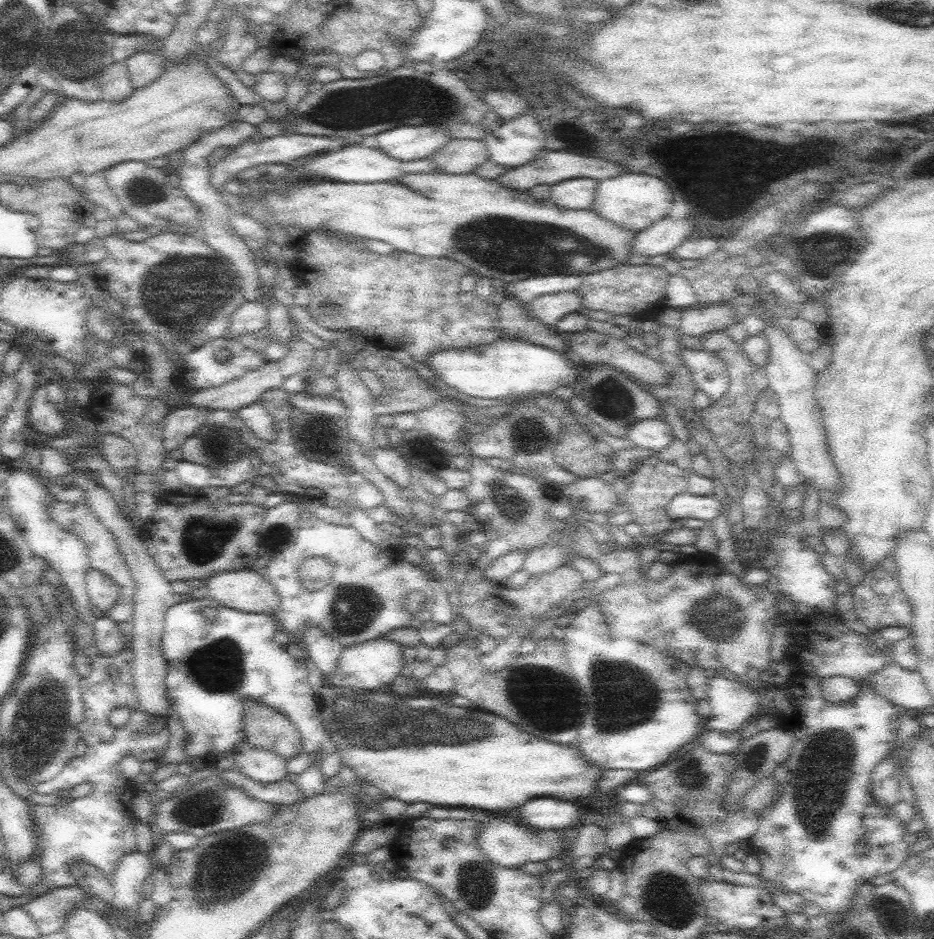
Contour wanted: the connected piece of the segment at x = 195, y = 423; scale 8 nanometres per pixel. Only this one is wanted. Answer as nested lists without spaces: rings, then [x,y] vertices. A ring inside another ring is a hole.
[[[174,405],[173,410],[165,420],[164,431],[162,432],[165,454],[171,457],[173,452],[181,449],[184,442],[199,430],[205,422],[207,412],[192,406],[185,408]]]

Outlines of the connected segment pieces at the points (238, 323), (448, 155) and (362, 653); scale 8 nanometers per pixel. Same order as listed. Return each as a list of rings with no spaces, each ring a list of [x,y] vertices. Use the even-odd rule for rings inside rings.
[[[244,301],[232,314],[227,335],[238,338],[244,334],[254,334],[269,324],[269,309],[261,301]]]
[[[450,139],[429,156],[440,173],[468,174],[488,161],[488,148],[483,139]]]
[[[385,636],[343,648],[338,667],[328,676],[327,683],[340,688],[386,688],[402,674],[404,664],[408,662],[402,656],[404,647],[399,642],[388,640]]]

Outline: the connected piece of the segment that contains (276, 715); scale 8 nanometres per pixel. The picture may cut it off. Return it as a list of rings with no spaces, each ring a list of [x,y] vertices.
[[[244,701],[244,724],[246,741],[258,749],[276,751],[288,760],[304,752],[297,726],[286,715],[268,705],[258,701]]]

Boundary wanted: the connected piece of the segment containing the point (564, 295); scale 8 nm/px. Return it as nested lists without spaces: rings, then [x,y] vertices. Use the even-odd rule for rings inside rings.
[[[580,289],[544,294],[528,305],[528,314],[541,320],[545,325],[554,327],[564,316],[568,316],[572,312],[582,311],[582,300],[584,297],[582,297]]]

